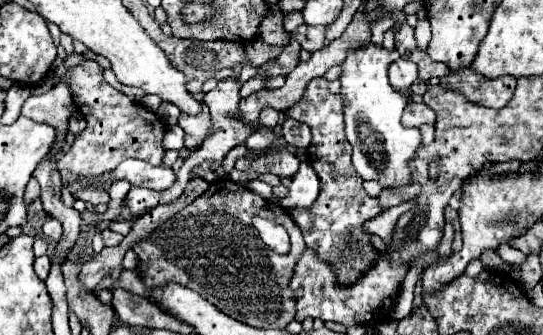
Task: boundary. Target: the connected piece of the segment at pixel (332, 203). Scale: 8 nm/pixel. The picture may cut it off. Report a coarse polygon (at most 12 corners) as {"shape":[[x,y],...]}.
{"shape":[[310,84],[286,112],[312,130],[320,196],[290,210],[306,246],[354,284],[376,260],[340,94]]}

